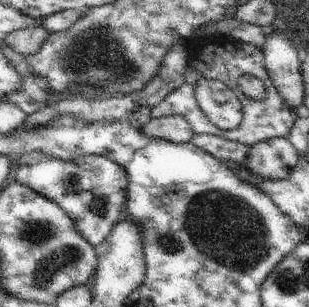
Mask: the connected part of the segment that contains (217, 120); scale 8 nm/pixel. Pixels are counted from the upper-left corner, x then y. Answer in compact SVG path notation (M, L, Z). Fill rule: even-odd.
M200 78L196 82L195 101L207 120L220 130L235 130L244 118L240 101L220 80Z

